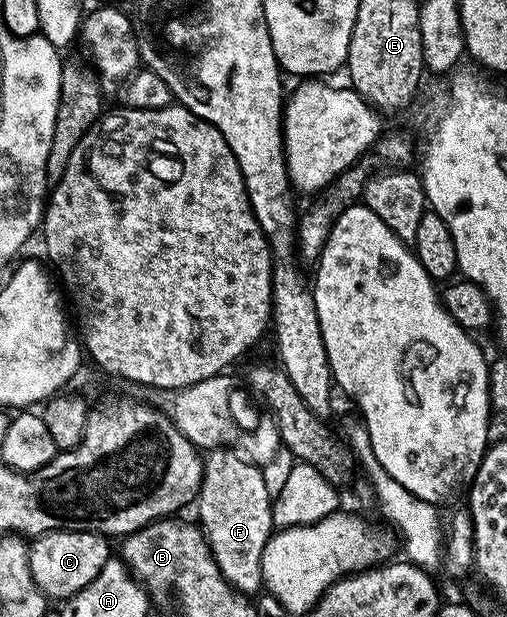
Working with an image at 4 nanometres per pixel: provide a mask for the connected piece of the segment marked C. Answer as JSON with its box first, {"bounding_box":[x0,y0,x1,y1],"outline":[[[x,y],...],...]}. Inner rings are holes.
{"bounding_box":[29,531,111,601],"outline":[[[48,531],[29,543],[29,565],[35,585],[50,601],[64,601],[78,595],[99,577],[99,569],[111,558],[110,540],[97,531]]]}

